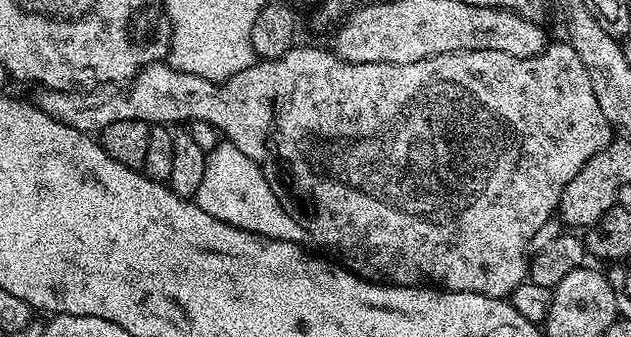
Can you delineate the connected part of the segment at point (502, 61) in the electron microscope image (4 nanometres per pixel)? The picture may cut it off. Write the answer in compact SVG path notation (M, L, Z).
M565 40L554 46L553 43L546 45L540 54L530 58L490 50L456 50L453 54L436 54L411 64L345 62L332 49L320 50L317 46L297 44L281 58L258 61L248 66L242 74L226 78L222 83L188 74L160 61L138 70L131 81L120 88L93 88L88 92L42 89L38 94L41 94L35 98L38 109L71 128L86 132L100 132L107 128L107 124L115 124L115 120L143 120L150 124L206 121L239 148L239 152L255 160L255 164L265 173L265 179L271 184L281 207L293 217L301 219L309 231L310 239L314 243L317 241L330 259L343 264L353 274L369 282L437 287L503 299L508 299L512 291L526 281L530 266L526 253L528 244L535 232L554 217L565 185L577 175L583 164L587 164L587 160L591 160L591 156L595 156L611 141L611 127L603 116L603 108L599 108L599 100L595 100L587 68L583 68L579 52L575 52L575 48Z

